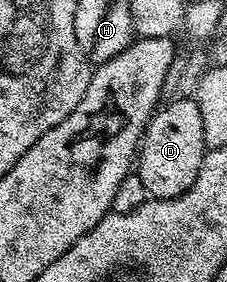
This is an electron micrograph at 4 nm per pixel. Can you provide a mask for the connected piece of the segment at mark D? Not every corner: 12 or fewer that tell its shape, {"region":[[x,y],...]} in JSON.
{"region":[[194,98],[143,129],[137,175],[172,200],[197,182],[205,133]]}

